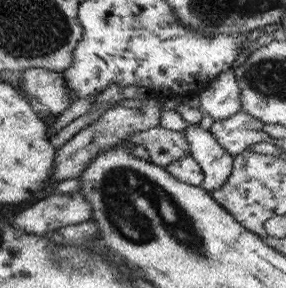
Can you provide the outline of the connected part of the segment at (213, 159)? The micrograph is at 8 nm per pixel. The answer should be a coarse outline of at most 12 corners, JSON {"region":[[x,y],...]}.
{"region":[[185,125],[189,155],[207,193],[229,178],[234,156],[208,130]]}

